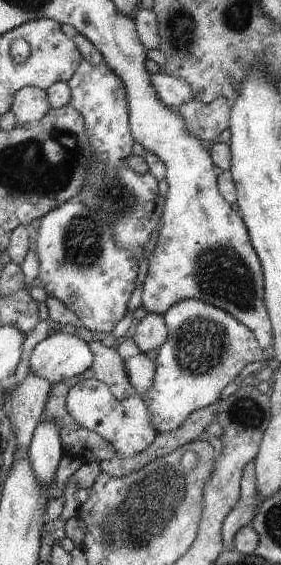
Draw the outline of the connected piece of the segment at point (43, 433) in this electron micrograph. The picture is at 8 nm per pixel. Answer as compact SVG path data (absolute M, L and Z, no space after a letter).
M43 416L33 433L31 445L27 450L35 477L49 487L55 481L55 471L59 461L65 456L59 434L59 423L47 421Z

